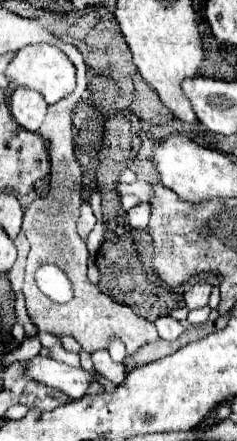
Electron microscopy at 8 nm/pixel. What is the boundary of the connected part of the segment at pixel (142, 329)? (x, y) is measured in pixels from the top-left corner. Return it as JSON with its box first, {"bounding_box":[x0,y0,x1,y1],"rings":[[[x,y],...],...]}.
{"bounding_box":[22,102,160,354],"rings":[[[60,102],[48,106],[48,114],[44,124],[40,126],[40,134],[48,142],[48,156],[52,168],[50,168],[48,196],[38,198],[28,206],[22,222],[22,230],[26,232],[26,238],[30,242],[26,280],[22,288],[26,296],[28,316],[40,332],[50,332],[56,336],[60,334],[74,336],[86,352],[106,348],[110,338],[120,338],[126,344],[128,354],[134,354],[142,344],[156,342],[160,340],[160,336],[150,320],[140,318],[134,314],[132,308],[114,302],[86,278],[88,248],[76,232],[76,222],[80,216],[78,198],[82,198],[84,186],[82,186],[82,168],[78,166],[78,160],[74,156],[72,110],[70,110],[70,122],[62,122]]]}

